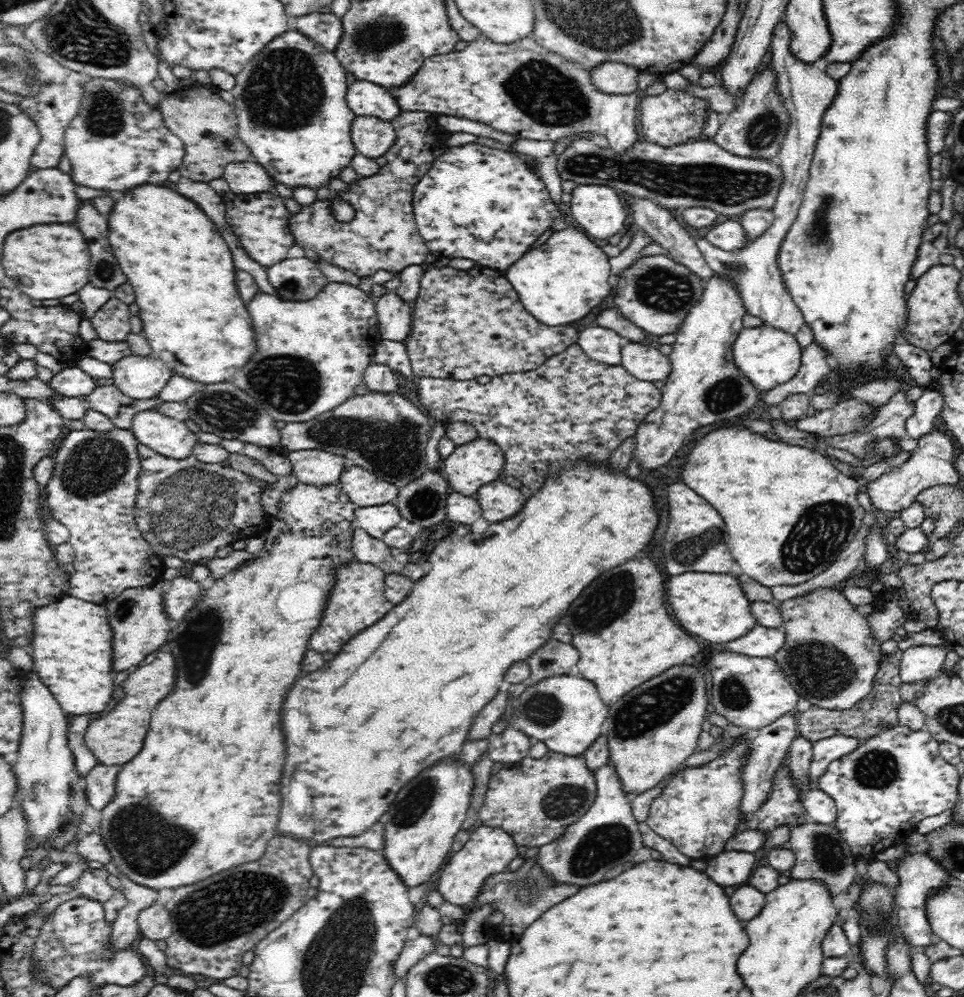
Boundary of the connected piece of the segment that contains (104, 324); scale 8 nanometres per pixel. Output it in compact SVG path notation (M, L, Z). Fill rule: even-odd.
M112 296L104 306L101 306L91 320L100 339L106 342L126 340L130 334L130 308L119 298Z

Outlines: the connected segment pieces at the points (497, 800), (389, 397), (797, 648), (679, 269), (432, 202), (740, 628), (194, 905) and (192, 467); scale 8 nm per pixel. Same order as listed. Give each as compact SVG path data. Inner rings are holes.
M549 750L541 759L528 756L520 762L505 766L489 778L484 808L479 812L479 822L502 829L512 836L516 846L539 847L554 842L564 834L567 826L584 816L592 807L596 792L595 774L586 767L583 755L566 756Z
M372 392L351 396L330 412L312 420L280 425L280 446L288 452L324 450L343 456L350 466L361 466L398 488L418 480L428 471L426 443L432 419L398 393Z
M814 590L806 596L786 600L779 605L782 615L782 629L785 632L785 645L775 654L774 661L788 677L796 692L802 698L820 708L848 710L870 694L873 682L885 659L880 650L880 643L872 637L868 621L862 613L854 609L842 593L830 590Z
M667 255L640 256L618 277L615 279L618 290L613 301L616 309L636 327L659 337L679 331L690 309L700 302L705 289L696 273Z
M478 141L465 145L450 146L440 156L434 158L432 166L428 168L428 172L426 173L420 178L420 181L414 188L412 194L412 212L414 213L419 233L422 235L426 246L437 257L452 256L452 258L470 258L470 260L477 262L478 265L505 271L515 261L530 251L530 246L546 231L550 231L551 234L556 231L554 228L555 223L561 218L564 218L563 211L550 196L546 184L542 181L539 174L537 174L536 169L531 169L516 153L508 153L497 148L490 148Z
M685 572L670 576L667 584L668 602L674 608L676 620L692 634L710 644L732 642L748 634L757 625L751 611L751 601L744 595L738 579L730 573Z
M276 836L270 840L265 853L258 860L244 863L238 868L230 868L206 880L175 888L172 898L164 903L173 926L173 933L166 939L167 965L189 976L203 974L205 977L223 981L238 976L244 953L253 950L259 940L276 930L306 904L308 881L313 876L309 863L311 847L292 838Z
M142 443L138 444L137 451L141 468L134 520L152 551L161 559L176 557L197 564L203 559L216 558L219 548L264 535L270 523L262 515L260 505L260 493L268 486L264 481L252 480L251 476L232 468L228 460L206 464L194 455L174 460ZM234 496L236 512L232 514Z

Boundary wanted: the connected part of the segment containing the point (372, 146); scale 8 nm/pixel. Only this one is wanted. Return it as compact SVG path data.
M374 116L357 117L351 128L351 139L358 153L376 159L390 150L396 140L391 121Z

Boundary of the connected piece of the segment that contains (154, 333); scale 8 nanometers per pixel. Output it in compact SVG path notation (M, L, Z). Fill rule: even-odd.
M144 184L140 188L134 188L132 192L126 192L122 198L116 200L114 210L108 218L108 238L112 244L112 250L118 258L118 264L122 268L122 272L128 276L127 282L134 288L135 302L138 304L140 319L143 323L142 335L148 340L151 346L150 356L162 359L173 373L184 378L199 382L203 385L210 383L221 383L230 381L230 378L252 358L252 354L256 352L256 342L254 342L254 328L252 328L252 318L244 306L244 302L240 300L240 294L236 290L236 268L232 262L232 254L224 242L224 238L220 236L220 232L216 230L214 222L188 198L180 196L178 192L170 190L170 188L162 188L162 186L154 186L154 184Z

